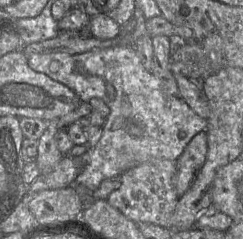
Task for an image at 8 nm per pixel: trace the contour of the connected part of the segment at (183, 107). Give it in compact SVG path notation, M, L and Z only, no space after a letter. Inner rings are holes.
M119 44L119 45L112 45L105 49L101 50L94 50L85 53L79 53L70 55L67 53L49 53L49 54L40 54L40 53L30 53L26 54L27 61L29 67L39 73L43 73L50 77L52 80L57 81L71 90L73 90L77 96L80 98L81 102L89 102L92 98L99 98L105 102L105 104L110 108L110 113L105 120L105 124L102 127L102 136L99 142L94 147L89 147L88 144L86 145L74 145L72 149L68 152L67 155L70 156L79 156L82 155L84 161L84 168L78 177L75 179L74 184L76 186L83 186L85 189L89 191L95 191L102 181L121 176L122 173L127 171L128 169L135 167L139 164L145 163L151 159L167 159L172 161L177 161L178 158L183 154L184 150L187 148L189 143L192 139L200 132L204 131L208 127L209 118L203 117L197 114L193 108L186 102L182 97L179 95L170 95L167 92L167 89L164 83L151 74L149 71L146 70L144 67L143 61L141 57L138 55L136 49L129 44ZM107 85L111 85L116 90L116 96L114 98L109 98L106 92Z

